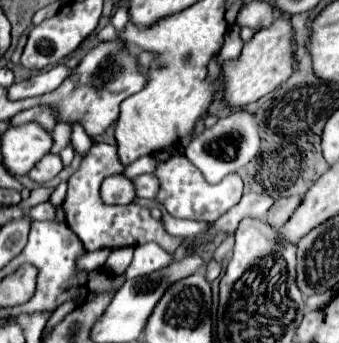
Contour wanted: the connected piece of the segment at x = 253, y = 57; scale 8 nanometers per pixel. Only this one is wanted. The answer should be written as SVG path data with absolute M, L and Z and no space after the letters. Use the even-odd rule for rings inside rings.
M276 18L270 28L264 28L254 34L242 48L242 54L234 62L224 64L224 82L226 82L226 104L228 106L246 106L272 90L276 90L284 80L294 72L294 26L290 20Z

